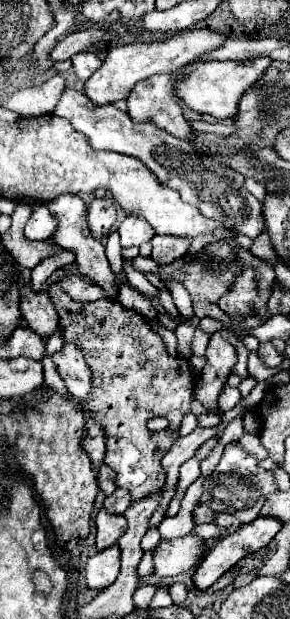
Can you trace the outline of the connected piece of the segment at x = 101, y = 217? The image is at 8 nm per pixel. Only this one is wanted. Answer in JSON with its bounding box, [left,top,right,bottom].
[89,197,117,239]

